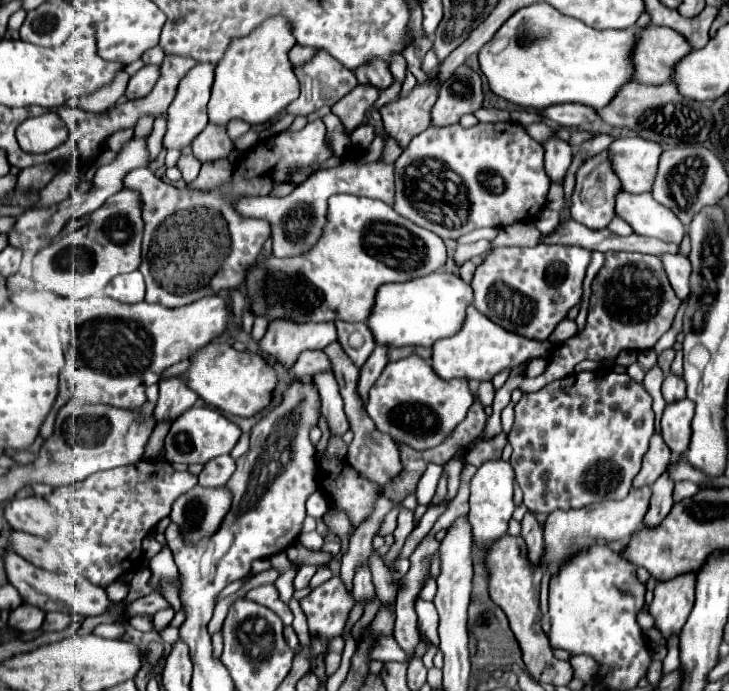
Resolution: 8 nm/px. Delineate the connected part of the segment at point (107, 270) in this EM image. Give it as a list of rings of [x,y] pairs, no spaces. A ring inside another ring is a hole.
[[[122,188],[106,204],[92,214],[96,224],[96,238],[90,238],[90,226],[82,226],[80,230],[74,230],[72,234],[62,234],[56,238],[50,246],[42,248],[34,256],[34,274],[36,280],[52,290],[58,296],[72,296],[72,298],[88,298],[98,292],[116,276],[124,272],[134,272],[142,258],[140,258],[140,246],[142,246],[142,232],[144,232],[144,220],[142,220],[142,202],[138,196],[138,190]]]

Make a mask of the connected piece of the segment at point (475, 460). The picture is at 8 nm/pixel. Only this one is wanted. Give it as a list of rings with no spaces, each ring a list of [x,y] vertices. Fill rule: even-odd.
[[[500,432],[500,434],[496,434],[494,438],[482,440],[474,450],[470,450],[470,452],[466,454],[466,462],[472,464],[472,466],[482,466],[482,464],[488,462],[488,460],[500,458],[504,446],[506,446],[506,432]]]

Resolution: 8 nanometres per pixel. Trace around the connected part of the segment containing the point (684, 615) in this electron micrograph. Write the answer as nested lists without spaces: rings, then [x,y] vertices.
[[[686,572],[656,584],[654,600],[648,610],[664,638],[678,634],[686,624],[694,606],[694,584],[696,572]]]

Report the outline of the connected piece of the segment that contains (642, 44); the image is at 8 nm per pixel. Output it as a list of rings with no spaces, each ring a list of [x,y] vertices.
[[[648,24],[638,32],[632,52],[634,80],[642,84],[664,84],[670,80],[672,66],[690,52],[690,44],[672,28]]]

